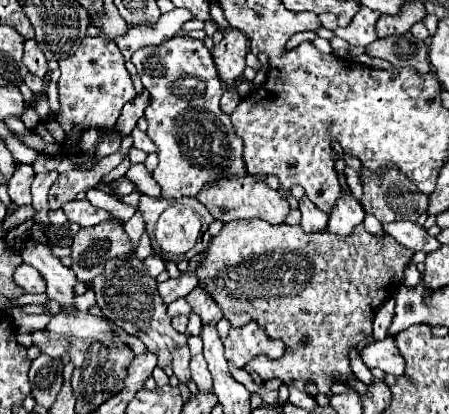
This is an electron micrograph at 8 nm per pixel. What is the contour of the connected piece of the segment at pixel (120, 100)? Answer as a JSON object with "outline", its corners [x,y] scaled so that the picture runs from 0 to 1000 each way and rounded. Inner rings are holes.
{"outline":[[[189,87],[180,111],[158,140],[131,145],[131,246],[136,271],[118,275],[109,290],[91,295],[82,309],[65,314],[65,324],[47,338],[65,357],[73,357],[87,372],[158,372],[158,343],[167,348],[189,309],[234,309],[238,333],[216,353],[216,382],[229,382],[238,372],[252,372],[265,362],[269,329],[256,324],[256,295],[269,275],[269,261],[292,246],[305,222],[296,213],[292,179],[278,164],[278,145],[261,116],[256,101],[229,97],[220,87]]]}

